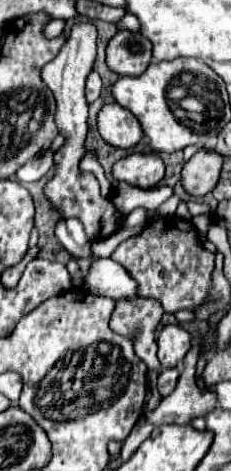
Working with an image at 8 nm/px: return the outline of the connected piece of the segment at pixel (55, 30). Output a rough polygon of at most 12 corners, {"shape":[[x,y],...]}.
{"shape":[[49,20],[43,26],[45,38],[61,36],[63,20]]}

